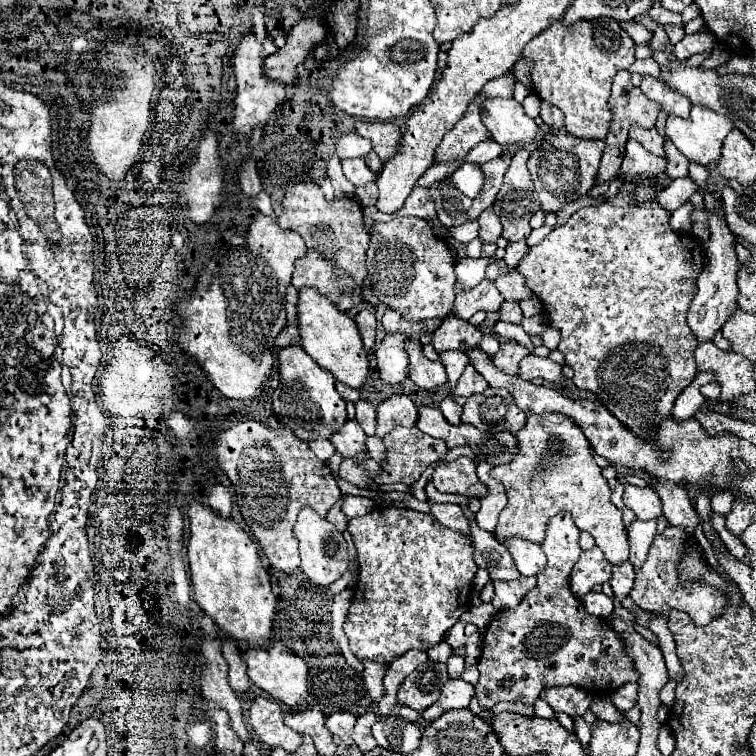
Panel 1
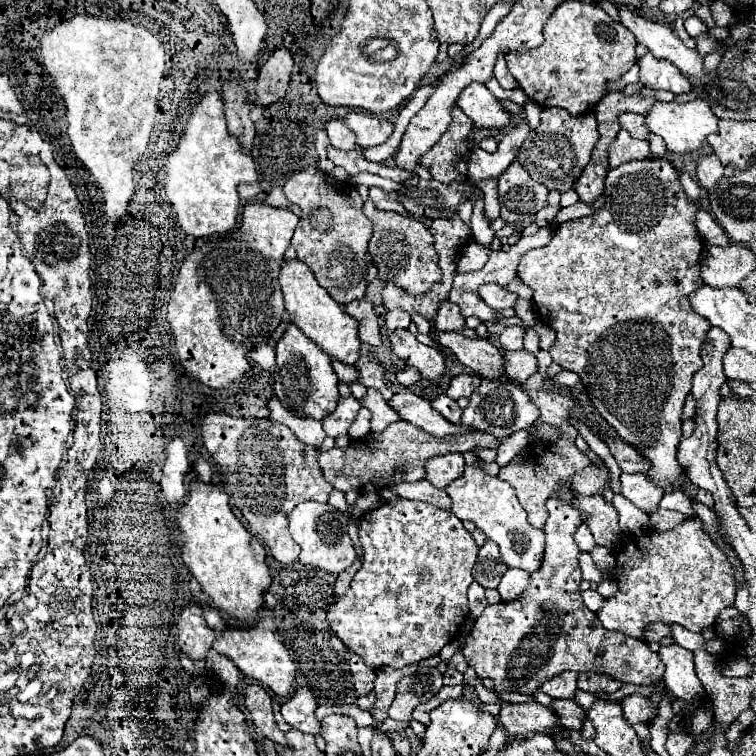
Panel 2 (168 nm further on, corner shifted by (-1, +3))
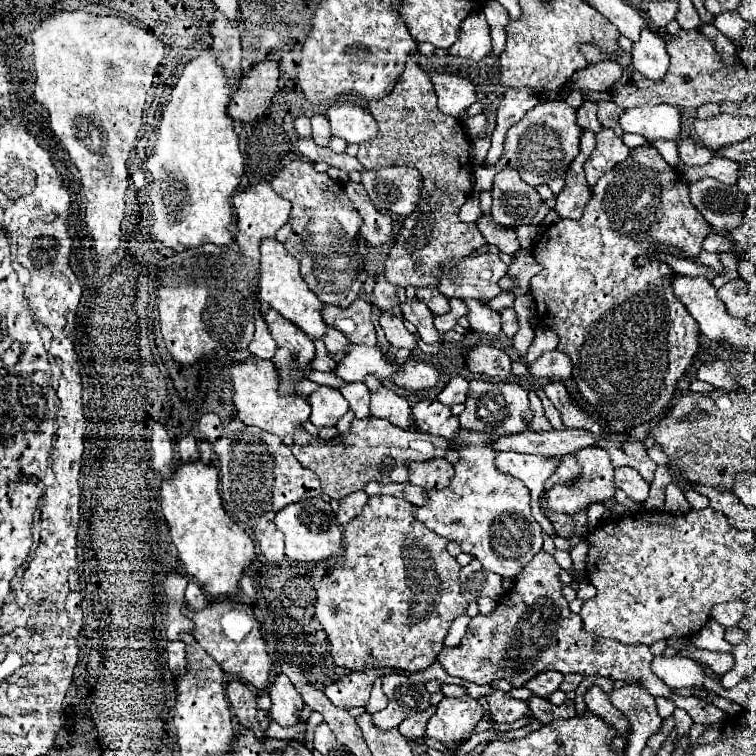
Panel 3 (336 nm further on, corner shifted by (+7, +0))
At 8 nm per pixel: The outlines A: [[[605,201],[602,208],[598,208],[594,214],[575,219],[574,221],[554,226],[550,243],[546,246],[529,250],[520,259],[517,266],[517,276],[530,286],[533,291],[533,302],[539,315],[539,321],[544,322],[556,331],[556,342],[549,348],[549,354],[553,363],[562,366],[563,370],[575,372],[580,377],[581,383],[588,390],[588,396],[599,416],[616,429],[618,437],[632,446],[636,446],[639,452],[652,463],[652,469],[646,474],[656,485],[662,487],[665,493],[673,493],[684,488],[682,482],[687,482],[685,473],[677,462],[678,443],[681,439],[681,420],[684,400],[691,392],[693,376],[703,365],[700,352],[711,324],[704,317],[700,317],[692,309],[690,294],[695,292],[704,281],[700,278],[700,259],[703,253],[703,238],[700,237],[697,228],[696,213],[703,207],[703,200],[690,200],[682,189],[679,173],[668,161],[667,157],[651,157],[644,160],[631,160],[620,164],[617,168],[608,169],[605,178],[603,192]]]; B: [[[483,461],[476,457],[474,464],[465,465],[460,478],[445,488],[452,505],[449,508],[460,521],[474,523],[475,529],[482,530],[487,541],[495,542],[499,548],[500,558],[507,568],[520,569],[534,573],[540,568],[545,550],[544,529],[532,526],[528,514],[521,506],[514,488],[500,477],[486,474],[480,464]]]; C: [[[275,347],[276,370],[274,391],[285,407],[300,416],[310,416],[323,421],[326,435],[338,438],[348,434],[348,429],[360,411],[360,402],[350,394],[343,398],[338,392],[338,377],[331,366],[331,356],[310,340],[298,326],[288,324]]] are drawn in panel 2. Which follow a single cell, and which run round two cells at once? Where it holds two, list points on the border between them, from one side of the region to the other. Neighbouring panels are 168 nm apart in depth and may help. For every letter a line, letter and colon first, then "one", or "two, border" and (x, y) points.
A: one
B: one
C: two, border (340, 395), (332, 409), (323, 416), (323, 420)

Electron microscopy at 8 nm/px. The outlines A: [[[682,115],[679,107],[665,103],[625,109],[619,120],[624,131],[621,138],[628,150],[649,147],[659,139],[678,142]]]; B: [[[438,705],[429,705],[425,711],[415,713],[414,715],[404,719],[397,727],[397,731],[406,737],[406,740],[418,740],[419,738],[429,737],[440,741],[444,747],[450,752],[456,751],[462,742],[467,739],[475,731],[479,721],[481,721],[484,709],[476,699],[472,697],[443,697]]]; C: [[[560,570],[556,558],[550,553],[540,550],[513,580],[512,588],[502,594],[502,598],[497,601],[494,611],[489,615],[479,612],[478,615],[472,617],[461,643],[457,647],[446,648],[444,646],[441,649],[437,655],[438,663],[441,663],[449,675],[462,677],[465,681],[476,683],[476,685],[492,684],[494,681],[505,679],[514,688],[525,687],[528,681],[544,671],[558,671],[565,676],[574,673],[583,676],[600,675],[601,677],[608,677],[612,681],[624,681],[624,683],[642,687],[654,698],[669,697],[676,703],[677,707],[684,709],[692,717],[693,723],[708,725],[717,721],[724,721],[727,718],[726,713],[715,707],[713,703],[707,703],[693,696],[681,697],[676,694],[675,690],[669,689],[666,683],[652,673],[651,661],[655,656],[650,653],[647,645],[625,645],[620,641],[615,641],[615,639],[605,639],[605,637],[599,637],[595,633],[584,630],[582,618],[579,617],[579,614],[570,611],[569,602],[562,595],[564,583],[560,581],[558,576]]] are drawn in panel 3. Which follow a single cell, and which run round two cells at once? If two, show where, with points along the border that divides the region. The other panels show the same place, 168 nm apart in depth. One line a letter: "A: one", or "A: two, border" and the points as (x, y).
A: two, border (624, 132), (640, 134), (651, 143)
B: two, border (437, 705), (427, 720), (425, 736)
C: one

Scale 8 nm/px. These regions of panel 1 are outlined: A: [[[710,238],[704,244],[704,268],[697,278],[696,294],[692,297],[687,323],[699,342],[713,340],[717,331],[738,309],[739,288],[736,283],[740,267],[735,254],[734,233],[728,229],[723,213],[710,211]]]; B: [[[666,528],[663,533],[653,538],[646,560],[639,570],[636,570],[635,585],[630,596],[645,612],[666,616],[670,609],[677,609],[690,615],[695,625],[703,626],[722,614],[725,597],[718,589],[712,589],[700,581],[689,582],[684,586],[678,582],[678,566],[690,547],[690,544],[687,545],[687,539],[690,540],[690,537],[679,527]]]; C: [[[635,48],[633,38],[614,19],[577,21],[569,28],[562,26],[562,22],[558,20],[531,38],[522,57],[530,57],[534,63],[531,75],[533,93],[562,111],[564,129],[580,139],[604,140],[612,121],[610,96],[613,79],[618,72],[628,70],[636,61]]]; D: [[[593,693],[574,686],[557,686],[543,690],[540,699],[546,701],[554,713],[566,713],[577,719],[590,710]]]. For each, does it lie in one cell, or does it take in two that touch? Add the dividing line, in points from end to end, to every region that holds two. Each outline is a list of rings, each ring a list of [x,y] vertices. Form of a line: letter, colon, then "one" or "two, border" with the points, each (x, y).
A: one
B: one
C: one
D: one

